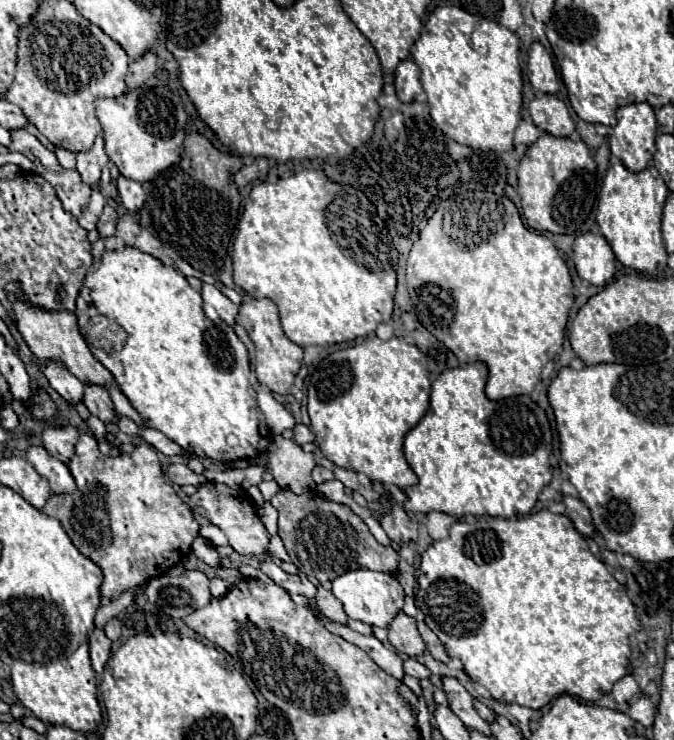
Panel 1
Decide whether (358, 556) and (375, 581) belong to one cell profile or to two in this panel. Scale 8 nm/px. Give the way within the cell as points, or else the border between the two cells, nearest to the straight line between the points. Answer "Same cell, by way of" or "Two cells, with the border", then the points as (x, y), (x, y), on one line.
Two cells, with the border (332, 582), (337, 577), (347, 573), (347, 571), (354, 571), (355, 569), (397, 573)

